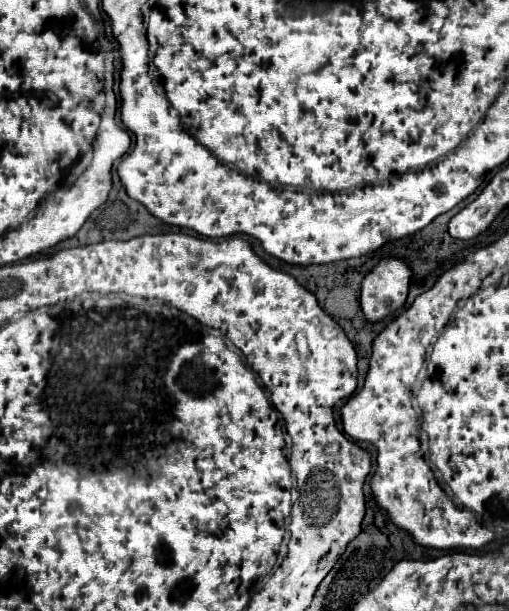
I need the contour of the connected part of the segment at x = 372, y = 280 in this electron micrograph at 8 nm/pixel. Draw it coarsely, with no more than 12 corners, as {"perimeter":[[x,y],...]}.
{"perimeter":[[381,260],[361,284],[367,322],[403,308],[411,270]]}

